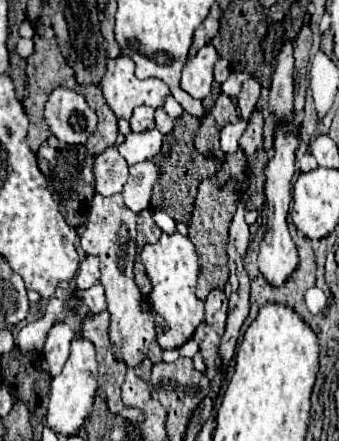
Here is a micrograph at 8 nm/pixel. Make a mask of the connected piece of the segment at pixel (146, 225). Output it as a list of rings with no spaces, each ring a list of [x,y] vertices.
[[[151,210],[139,212],[137,214],[137,250],[141,252],[145,244],[157,242],[159,236],[161,236],[161,230],[155,226],[155,222],[151,218]]]

